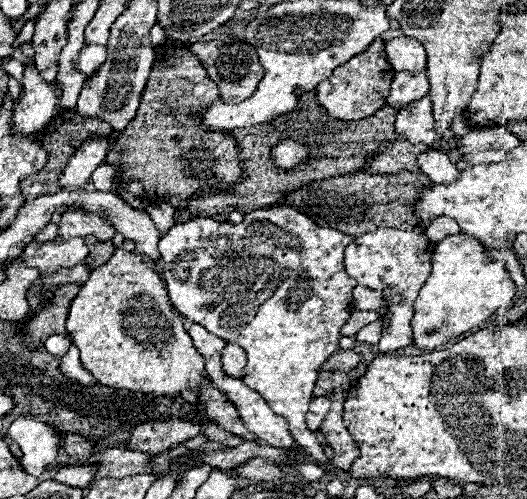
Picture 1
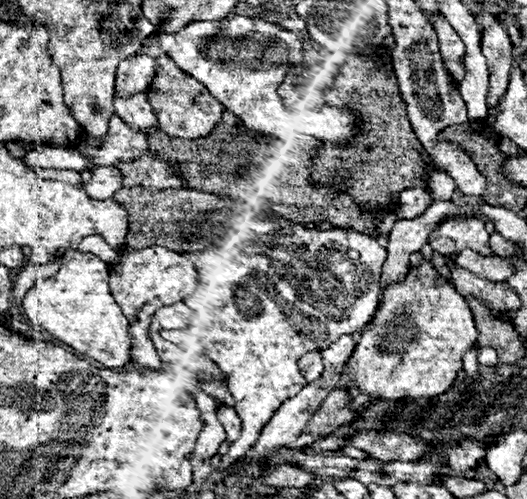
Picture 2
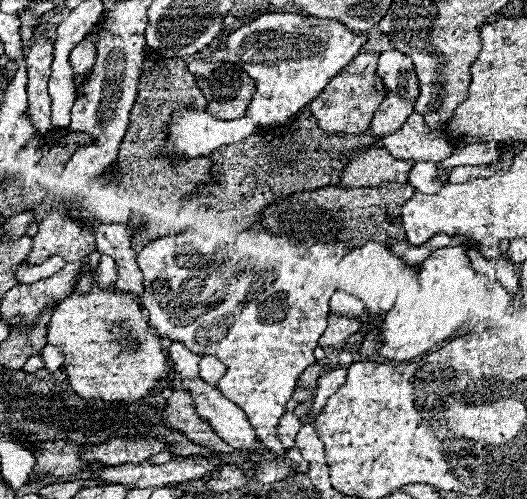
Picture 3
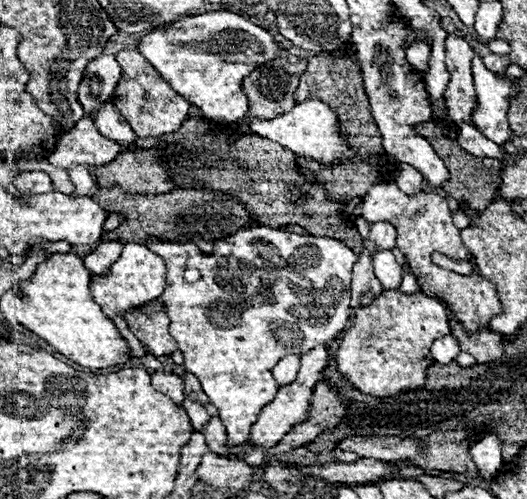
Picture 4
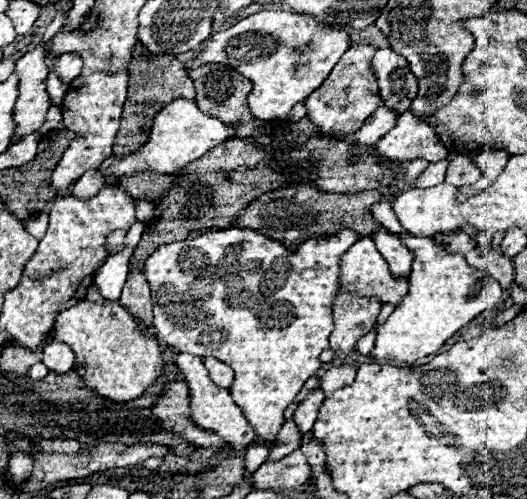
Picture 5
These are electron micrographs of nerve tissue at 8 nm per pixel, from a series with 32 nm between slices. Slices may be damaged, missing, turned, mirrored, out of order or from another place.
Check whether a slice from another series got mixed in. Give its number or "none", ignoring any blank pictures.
none

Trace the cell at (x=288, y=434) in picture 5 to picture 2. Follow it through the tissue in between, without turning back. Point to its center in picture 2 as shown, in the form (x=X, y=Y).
(x=231, y=420)

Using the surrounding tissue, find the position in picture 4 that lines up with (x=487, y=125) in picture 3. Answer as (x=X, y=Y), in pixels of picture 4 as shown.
(x=14, y=133)

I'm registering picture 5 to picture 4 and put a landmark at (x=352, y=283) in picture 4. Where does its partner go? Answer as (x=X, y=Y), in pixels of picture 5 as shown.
(x=148, y=288)

